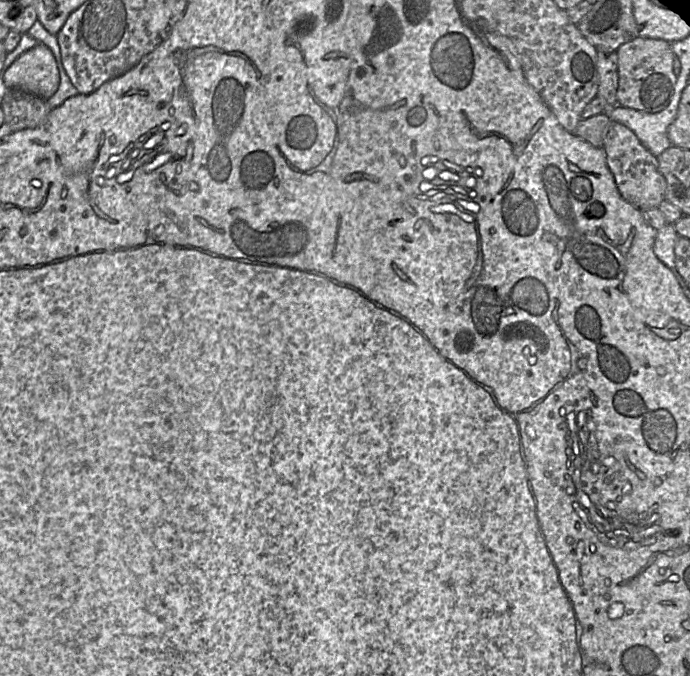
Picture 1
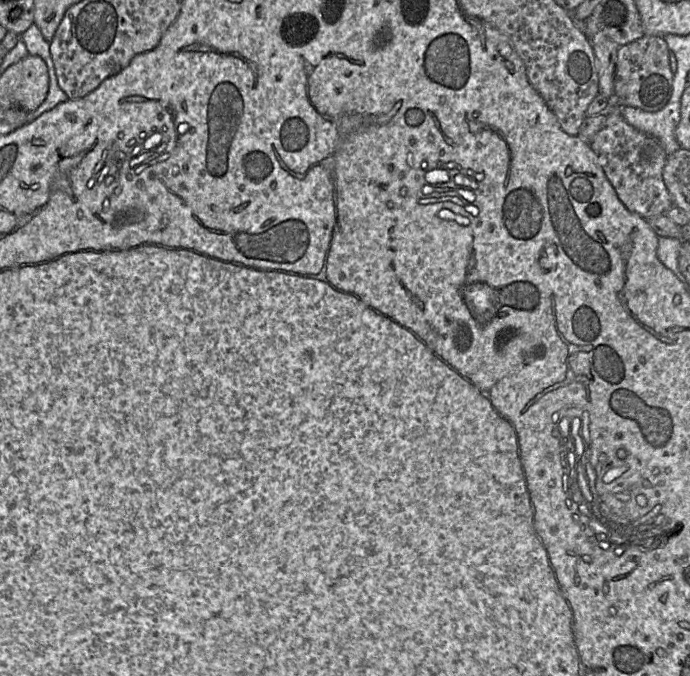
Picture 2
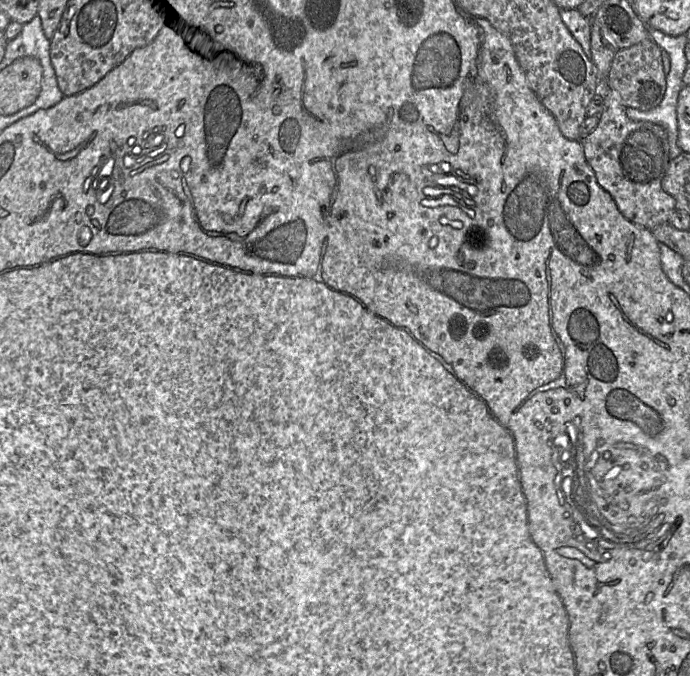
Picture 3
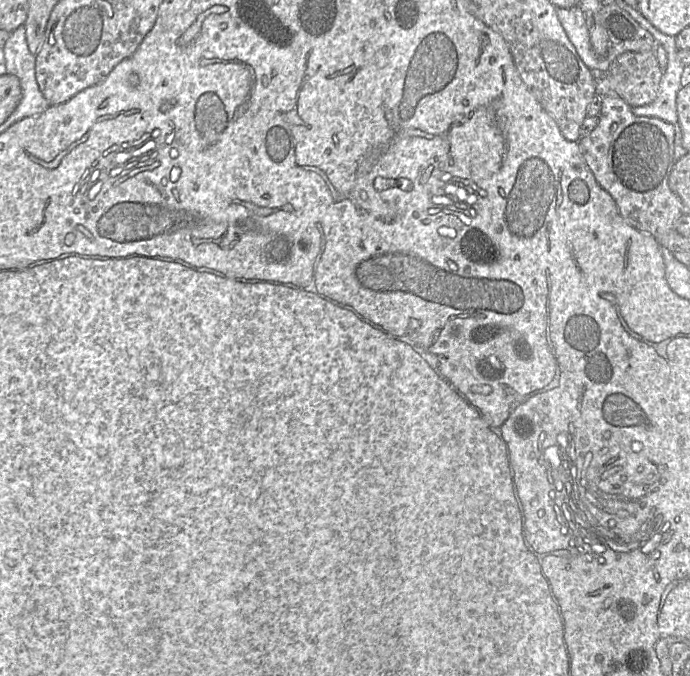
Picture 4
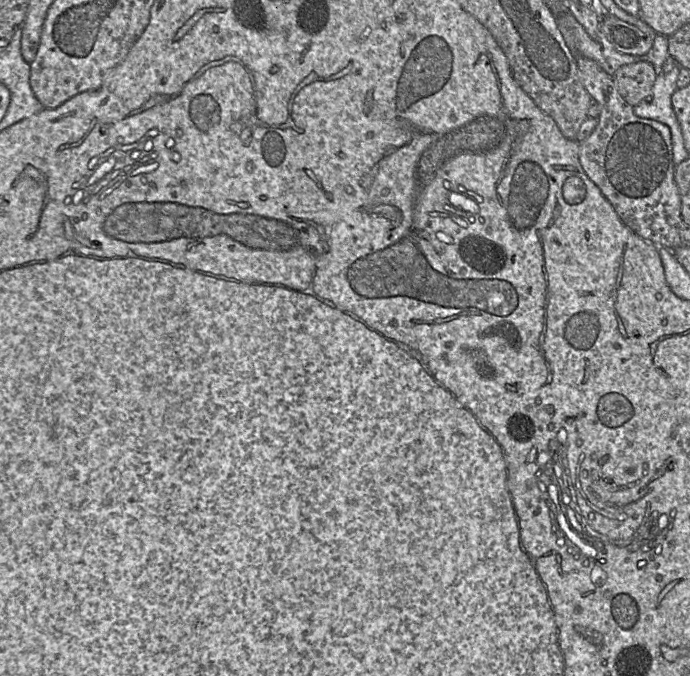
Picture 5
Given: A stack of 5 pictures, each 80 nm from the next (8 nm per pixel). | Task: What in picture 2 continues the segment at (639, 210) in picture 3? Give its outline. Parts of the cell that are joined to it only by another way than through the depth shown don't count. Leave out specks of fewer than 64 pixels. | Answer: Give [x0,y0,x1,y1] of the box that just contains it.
[588,104,673,218]

